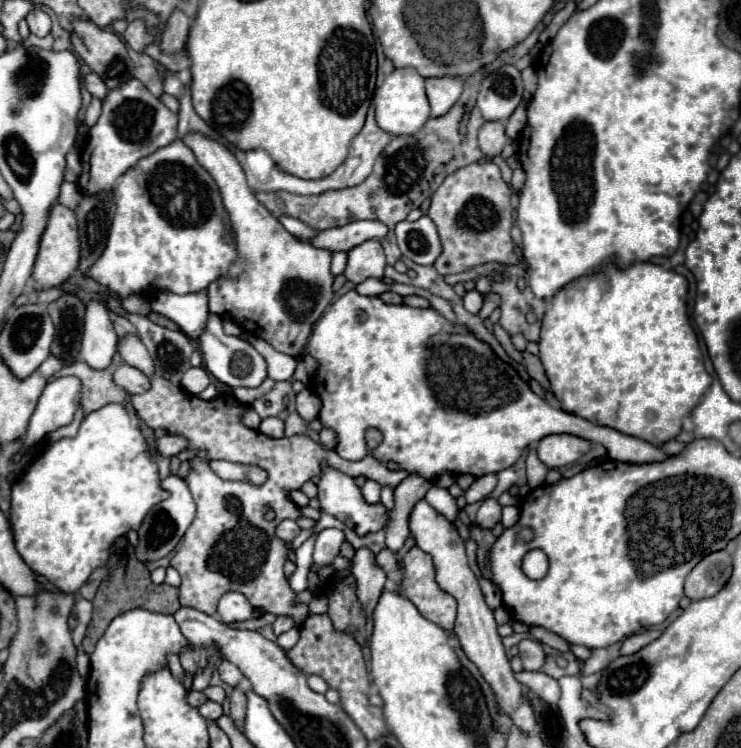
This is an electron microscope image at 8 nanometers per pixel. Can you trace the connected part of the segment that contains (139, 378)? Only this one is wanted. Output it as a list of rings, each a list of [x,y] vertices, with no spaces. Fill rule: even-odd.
[[[120,363],[116,367],[114,383],[128,393],[144,393],[144,389],[150,389],[148,377],[144,377],[144,373],[140,373],[138,369],[132,369],[130,365],[124,365],[124,363]]]

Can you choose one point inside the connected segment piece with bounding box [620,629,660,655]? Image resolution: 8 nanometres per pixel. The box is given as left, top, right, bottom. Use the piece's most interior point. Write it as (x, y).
(636, 642)

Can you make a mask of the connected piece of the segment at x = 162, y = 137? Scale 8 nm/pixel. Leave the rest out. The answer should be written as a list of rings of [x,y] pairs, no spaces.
[[[128,79],[116,89],[110,89],[102,101],[102,115],[96,125],[90,127],[90,141],[82,155],[82,175],[78,179],[82,193],[86,191],[86,195],[96,195],[100,191],[112,191],[116,181],[136,165],[136,161],[176,139],[176,125],[178,117],[138,79]]]

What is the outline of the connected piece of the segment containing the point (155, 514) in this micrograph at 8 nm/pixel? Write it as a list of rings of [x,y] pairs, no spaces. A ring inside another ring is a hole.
[[[170,475],[166,479],[162,479],[162,489],[170,493],[168,499],[160,501],[158,505],[154,505],[148,515],[144,517],[140,529],[138,529],[138,547],[136,547],[136,555],[140,561],[158,561],[162,557],[166,557],[170,551],[174,551],[174,547],[178,545],[178,541],[184,537],[186,529],[190,527],[190,523],[194,521],[194,515],[196,515],[196,505],[194,505],[194,499],[186,487],[186,483],[176,477],[176,475]]]

